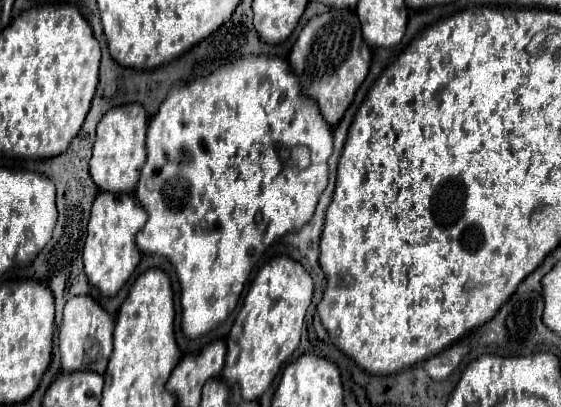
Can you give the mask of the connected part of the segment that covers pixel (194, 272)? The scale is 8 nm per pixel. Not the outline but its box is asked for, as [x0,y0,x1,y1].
[136,56,332,338]

